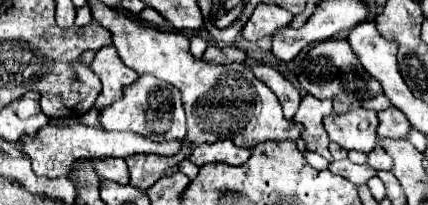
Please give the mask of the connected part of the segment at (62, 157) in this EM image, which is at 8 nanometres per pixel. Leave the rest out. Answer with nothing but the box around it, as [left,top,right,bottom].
[20,124,194,178]

